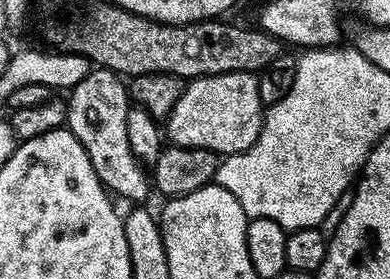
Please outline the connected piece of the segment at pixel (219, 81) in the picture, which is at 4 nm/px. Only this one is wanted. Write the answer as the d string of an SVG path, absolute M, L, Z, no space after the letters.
M229 72L200 76L183 87L176 106L164 121L170 144L185 148L203 148L225 158L248 150L262 129L264 106L260 102L258 78L252 72Z

